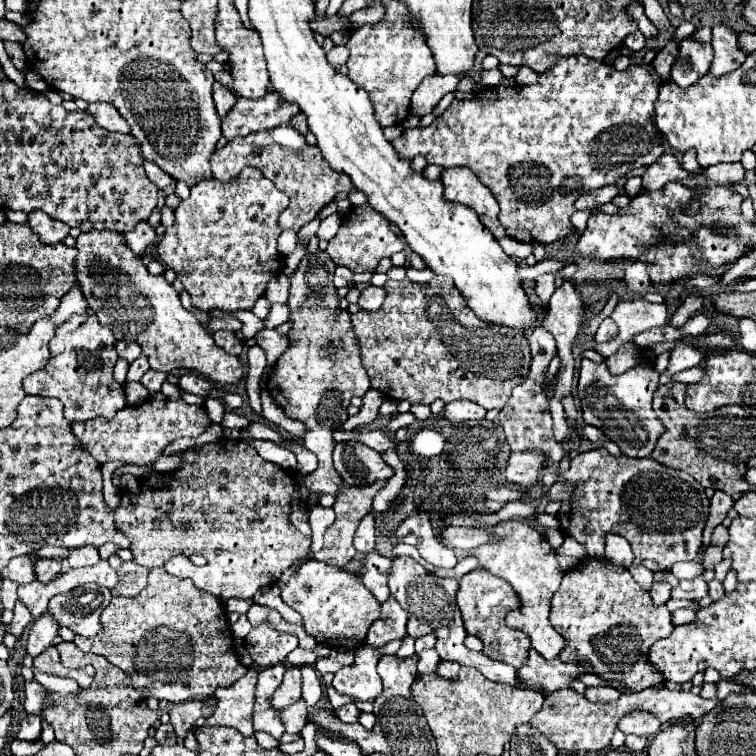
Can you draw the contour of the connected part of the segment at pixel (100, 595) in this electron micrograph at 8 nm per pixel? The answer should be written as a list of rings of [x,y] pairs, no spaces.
[[[83,584],[49,600],[47,612],[59,626],[71,628],[79,636],[95,636],[101,630],[99,616],[109,604],[111,594],[99,584]]]

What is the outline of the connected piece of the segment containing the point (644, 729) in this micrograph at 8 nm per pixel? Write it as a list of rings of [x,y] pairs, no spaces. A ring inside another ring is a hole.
[[[635,710],[627,716],[623,716],[618,723],[618,729],[625,734],[637,734],[637,736],[655,736],[661,730],[661,722],[645,710]]]

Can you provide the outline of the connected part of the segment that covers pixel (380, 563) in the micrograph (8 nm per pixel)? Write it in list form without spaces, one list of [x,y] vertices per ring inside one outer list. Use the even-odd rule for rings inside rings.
[[[369,552],[365,556],[365,566],[361,570],[361,576],[363,576],[363,584],[369,592],[373,592],[373,596],[383,604],[389,600],[389,586],[387,586],[387,580],[389,580],[389,574],[391,574],[391,558],[387,556],[381,556],[377,552]]]

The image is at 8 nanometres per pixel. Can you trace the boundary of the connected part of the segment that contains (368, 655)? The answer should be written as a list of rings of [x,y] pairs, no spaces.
[[[361,644],[355,650],[355,662],[351,666],[343,666],[335,678],[333,688],[339,694],[347,694],[351,700],[373,702],[381,692],[381,680],[375,670],[379,654],[373,646]]]

